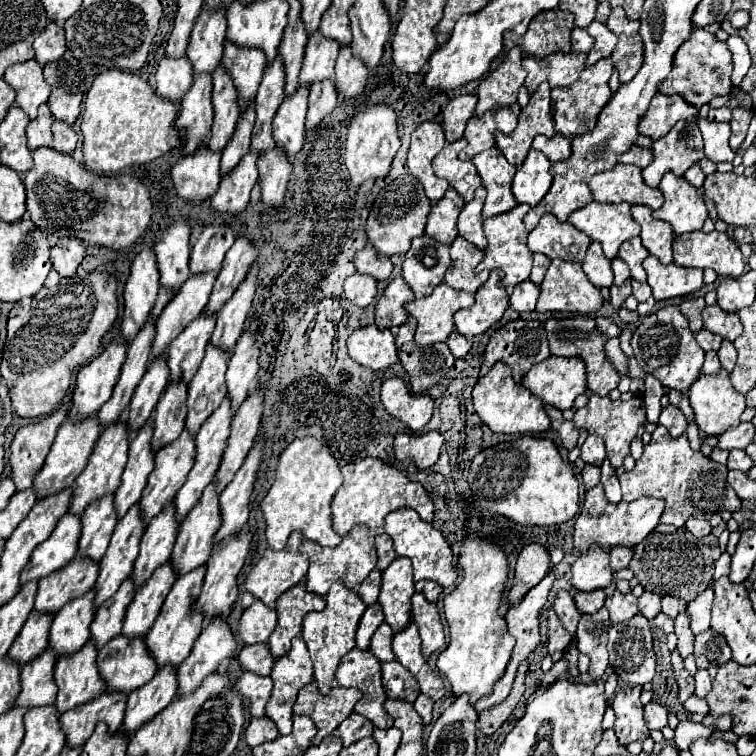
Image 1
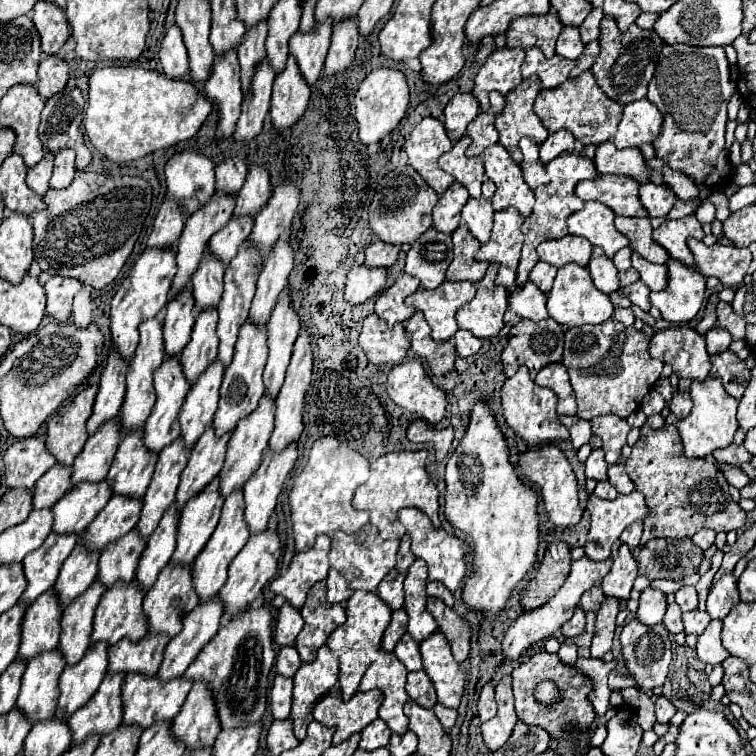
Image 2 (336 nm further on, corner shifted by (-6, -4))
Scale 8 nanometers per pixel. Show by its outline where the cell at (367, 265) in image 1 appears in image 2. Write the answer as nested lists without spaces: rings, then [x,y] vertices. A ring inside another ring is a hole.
[[[373,242],[365,250],[365,264],[369,268],[391,268],[397,262],[399,248],[385,244],[385,242]]]

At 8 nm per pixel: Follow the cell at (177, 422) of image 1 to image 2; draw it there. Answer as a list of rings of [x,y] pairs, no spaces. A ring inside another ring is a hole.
[[[213,310],[201,312],[195,320],[191,340],[179,358],[185,380],[189,384],[197,382],[197,378],[209,368],[209,364],[217,360],[219,338],[215,334],[215,326],[217,326],[217,312]]]

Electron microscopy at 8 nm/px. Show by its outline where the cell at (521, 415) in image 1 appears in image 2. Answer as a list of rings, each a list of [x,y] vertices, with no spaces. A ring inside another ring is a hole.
[[[519,366],[517,374],[505,380],[501,388],[501,404],[503,404],[503,416],[507,420],[507,426],[515,432],[517,438],[525,440],[529,446],[539,446],[539,444],[549,444],[555,440],[569,438],[569,430],[559,422],[555,412],[557,396],[553,394],[553,390],[537,386],[529,378],[529,370],[525,366]]]

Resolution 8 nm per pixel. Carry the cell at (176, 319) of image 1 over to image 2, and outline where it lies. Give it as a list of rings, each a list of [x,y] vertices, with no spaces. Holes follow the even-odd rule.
[[[231,218],[229,226],[219,230],[211,240],[209,240],[209,250],[213,258],[223,262],[223,266],[229,266],[229,262],[235,258],[239,246],[249,238],[253,230],[253,220],[251,218]]]

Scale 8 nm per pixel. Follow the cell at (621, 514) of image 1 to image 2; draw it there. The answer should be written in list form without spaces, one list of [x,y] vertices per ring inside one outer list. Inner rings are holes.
[[[631,492],[629,496],[617,496],[615,500],[601,500],[591,494],[587,510],[591,512],[591,530],[585,544],[585,554],[591,560],[607,560],[613,552],[613,544],[619,540],[621,532],[631,526],[633,522],[643,522],[649,516],[649,506],[645,504],[645,498],[641,492]]]

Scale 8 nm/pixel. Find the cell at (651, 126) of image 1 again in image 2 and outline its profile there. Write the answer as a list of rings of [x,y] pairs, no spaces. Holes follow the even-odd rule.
[[[647,98],[629,102],[625,104],[613,144],[617,148],[639,148],[643,144],[653,144],[657,134],[661,134],[661,126],[663,114],[659,114]]]

